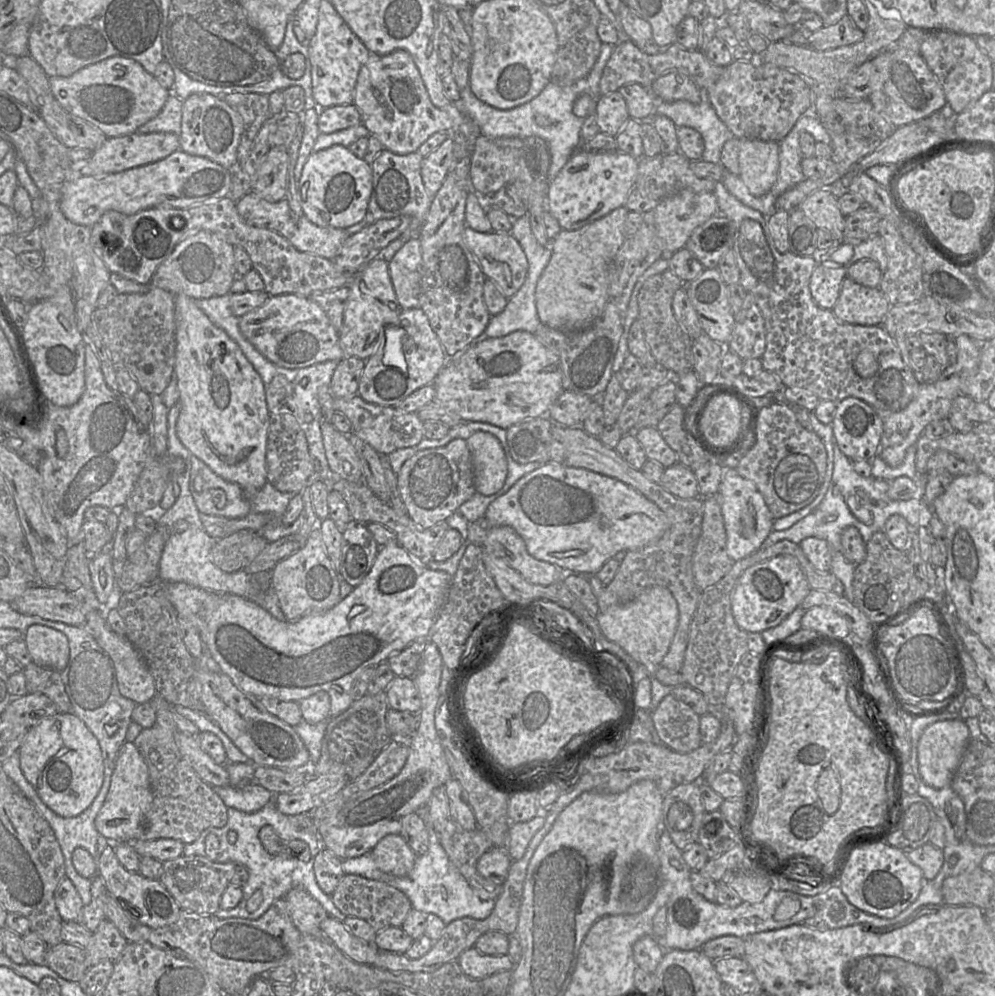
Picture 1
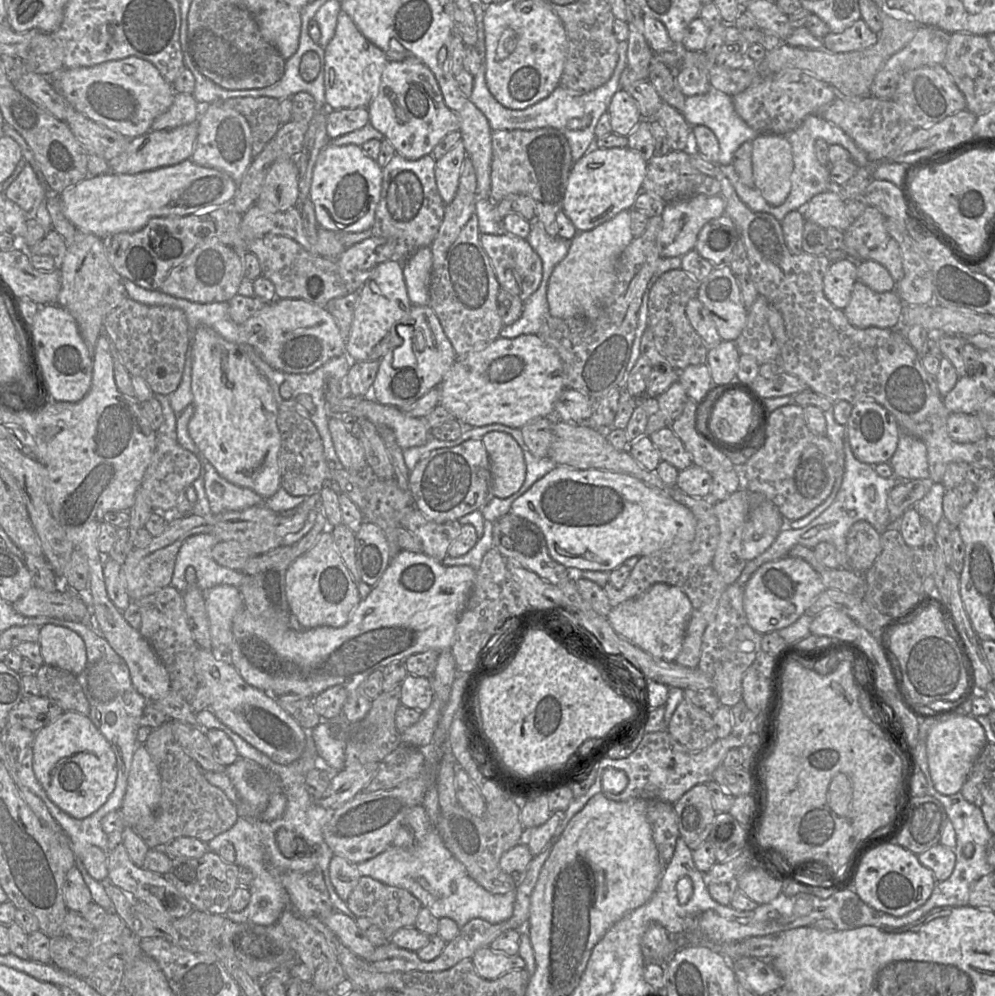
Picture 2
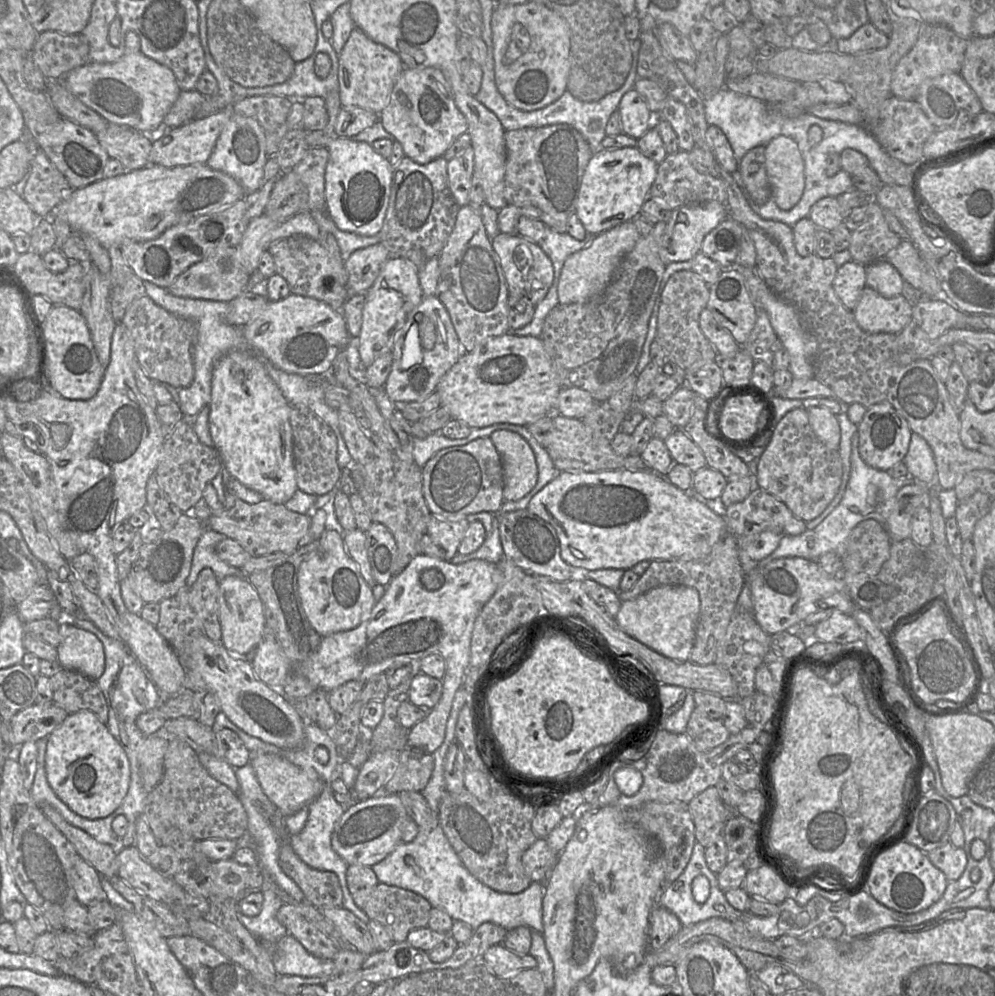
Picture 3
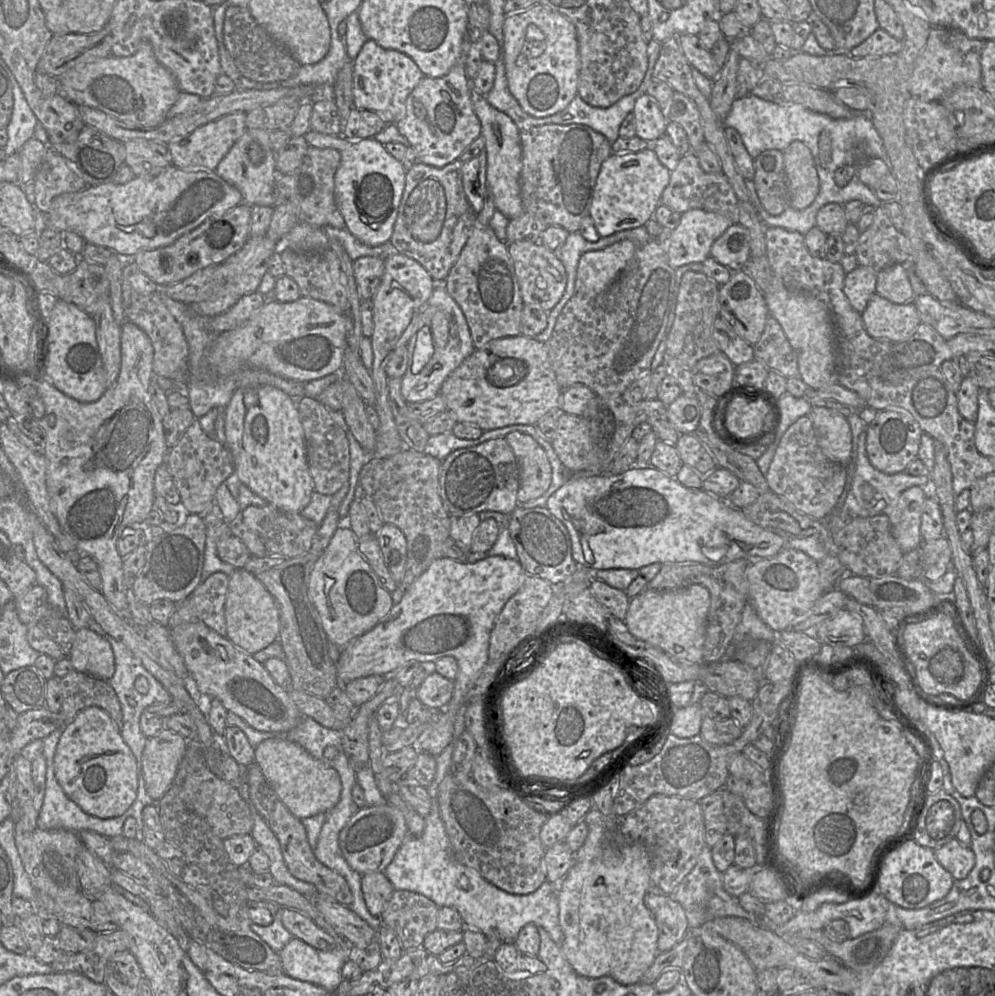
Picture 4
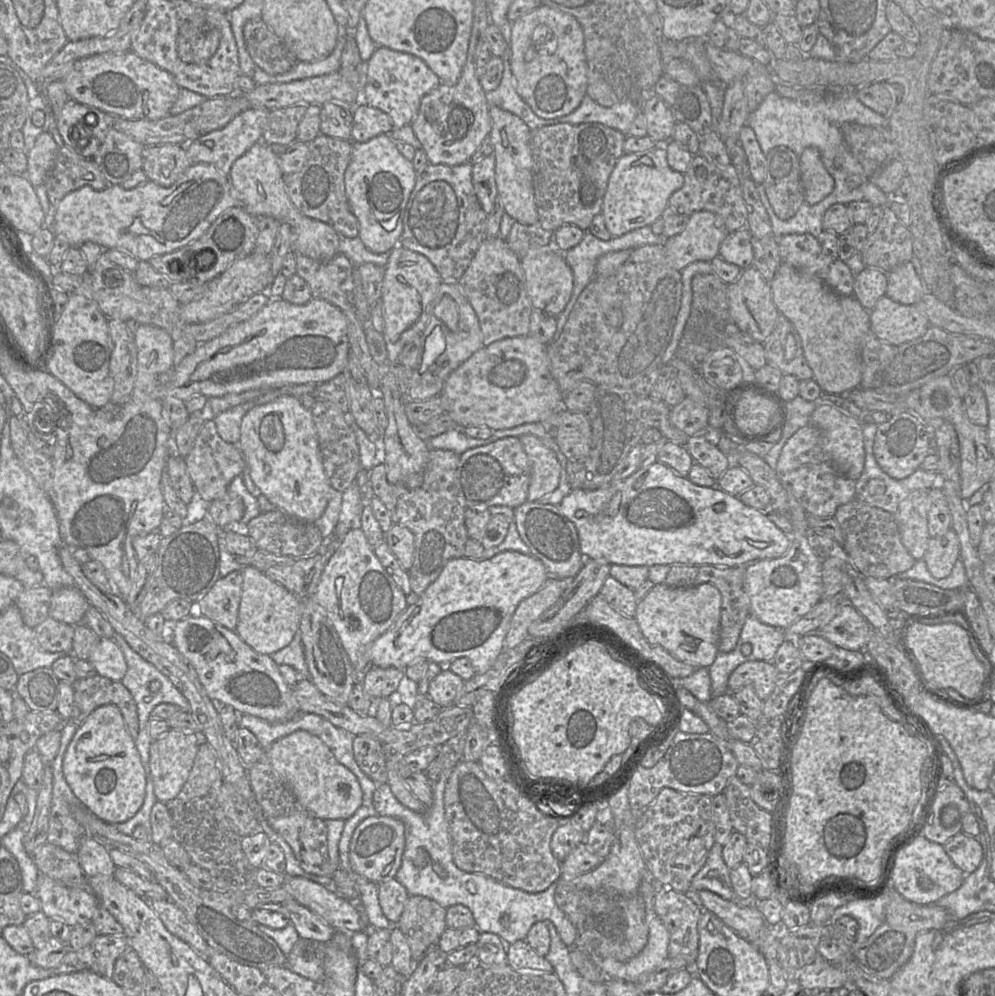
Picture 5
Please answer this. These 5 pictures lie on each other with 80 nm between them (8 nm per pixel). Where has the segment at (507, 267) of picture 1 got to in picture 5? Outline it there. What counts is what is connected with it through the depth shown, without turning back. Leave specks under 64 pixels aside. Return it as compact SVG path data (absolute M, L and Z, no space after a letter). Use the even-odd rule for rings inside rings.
M555 245L530 248L520 258L526 280L526 291L534 308L543 310L557 317L567 306L573 292L574 277L564 252Z

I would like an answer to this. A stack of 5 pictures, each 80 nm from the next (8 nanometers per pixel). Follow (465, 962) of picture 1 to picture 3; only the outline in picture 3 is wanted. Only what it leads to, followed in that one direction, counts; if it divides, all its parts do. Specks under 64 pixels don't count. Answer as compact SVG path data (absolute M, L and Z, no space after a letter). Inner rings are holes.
M502 944L491 946L481 957L488 969L499 977L514 970L537 968L537 961L533 956L517 954Z

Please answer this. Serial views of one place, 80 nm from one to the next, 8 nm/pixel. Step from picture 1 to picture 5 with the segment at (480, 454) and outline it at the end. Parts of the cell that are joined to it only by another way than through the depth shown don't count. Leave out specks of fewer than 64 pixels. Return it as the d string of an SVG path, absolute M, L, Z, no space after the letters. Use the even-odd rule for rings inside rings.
M525 434L519 437L532 467L528 501L537 501L557 489L561 465L555 453L538 437Z

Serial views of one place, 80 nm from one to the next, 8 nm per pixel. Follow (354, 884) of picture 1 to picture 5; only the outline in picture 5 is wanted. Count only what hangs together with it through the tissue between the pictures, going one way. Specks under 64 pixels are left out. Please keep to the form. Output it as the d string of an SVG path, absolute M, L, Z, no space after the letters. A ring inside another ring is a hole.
M410 895L394 927L406 937L412 957L420 961L447 929L446 908L423 896Z

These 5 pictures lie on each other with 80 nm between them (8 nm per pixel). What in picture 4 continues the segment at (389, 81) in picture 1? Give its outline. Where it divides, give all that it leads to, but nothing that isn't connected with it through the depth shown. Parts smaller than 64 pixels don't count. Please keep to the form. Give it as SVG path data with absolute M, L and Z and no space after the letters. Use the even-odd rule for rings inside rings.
M458 62L445 76L439 78L425 76L412 90L406 100L405 116L395 125L406 137L409 146L415 150L419 163L442 167L454 162L481 135L481 123L473 109L472 94L471 79L466 75L461 62Z

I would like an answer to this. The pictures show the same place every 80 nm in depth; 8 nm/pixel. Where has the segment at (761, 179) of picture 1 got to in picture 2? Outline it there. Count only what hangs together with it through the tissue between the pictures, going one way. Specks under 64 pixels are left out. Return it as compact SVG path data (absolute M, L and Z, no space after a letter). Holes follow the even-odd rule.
M760 134L751 145L754 188L768 203L779 206L791 191L791 144L785 135Z

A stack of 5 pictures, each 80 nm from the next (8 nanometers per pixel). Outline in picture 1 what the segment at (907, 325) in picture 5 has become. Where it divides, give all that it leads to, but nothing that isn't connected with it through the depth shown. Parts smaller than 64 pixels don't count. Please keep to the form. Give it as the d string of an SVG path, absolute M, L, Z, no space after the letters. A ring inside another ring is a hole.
M845 278L838 300L831 309L841 322L880 326L891 305L878 288L869 288Z

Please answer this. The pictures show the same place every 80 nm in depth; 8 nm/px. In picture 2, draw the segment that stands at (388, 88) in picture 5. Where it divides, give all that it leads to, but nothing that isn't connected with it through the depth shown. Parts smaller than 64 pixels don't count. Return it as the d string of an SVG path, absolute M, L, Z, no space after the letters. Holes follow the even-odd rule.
M343 11L337 18L332 39L324 47L324 87L326 106L331 110L366 108L376 96L389 59L368 41Z

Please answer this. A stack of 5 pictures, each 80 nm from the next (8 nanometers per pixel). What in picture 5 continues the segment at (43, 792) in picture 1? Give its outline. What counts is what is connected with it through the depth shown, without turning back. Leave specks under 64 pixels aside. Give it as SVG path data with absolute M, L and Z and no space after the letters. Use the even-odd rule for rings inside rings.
M115 705L95 709L78 726L64 754L62 771L76 798L107 823L124 823L132 819L144 803L145 768L121 710Z

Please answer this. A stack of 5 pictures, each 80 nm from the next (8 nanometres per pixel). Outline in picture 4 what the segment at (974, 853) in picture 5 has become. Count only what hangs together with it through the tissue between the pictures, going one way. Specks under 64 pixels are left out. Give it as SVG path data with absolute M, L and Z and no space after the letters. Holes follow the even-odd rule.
M956 838L934 850L934 855L956 881L964 879L975 865L973 851L969 846L963 846Z

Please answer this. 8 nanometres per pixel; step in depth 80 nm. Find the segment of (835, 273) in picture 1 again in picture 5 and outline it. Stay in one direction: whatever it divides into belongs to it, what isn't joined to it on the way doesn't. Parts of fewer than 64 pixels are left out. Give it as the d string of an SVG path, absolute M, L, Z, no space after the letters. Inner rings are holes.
M866 267L854 277L853 296L870 311L885 296L888 272Z

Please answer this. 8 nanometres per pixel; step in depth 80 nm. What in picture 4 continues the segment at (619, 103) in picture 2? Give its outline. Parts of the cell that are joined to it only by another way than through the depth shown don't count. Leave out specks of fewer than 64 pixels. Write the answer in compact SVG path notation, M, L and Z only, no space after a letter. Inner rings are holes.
M643 94L637 98L632 115L637 137L654 142L665 135L669 120L653 96Z

